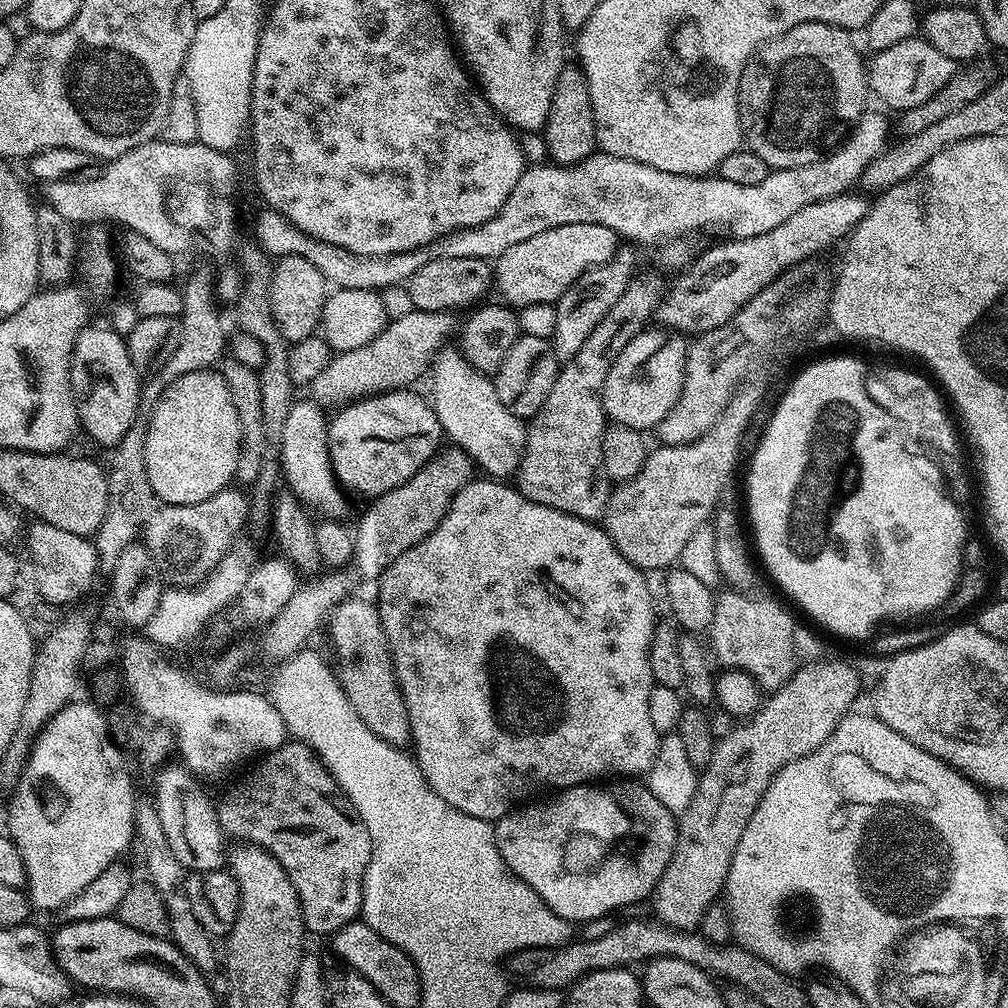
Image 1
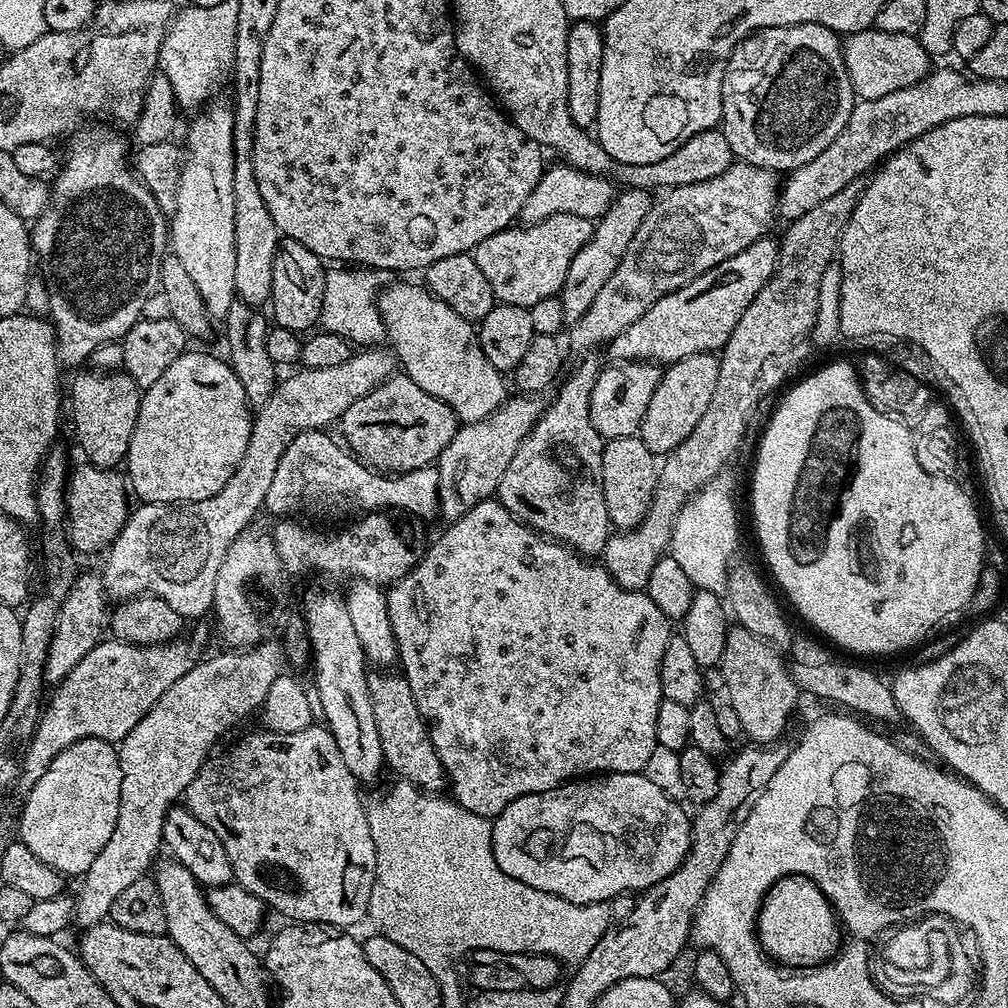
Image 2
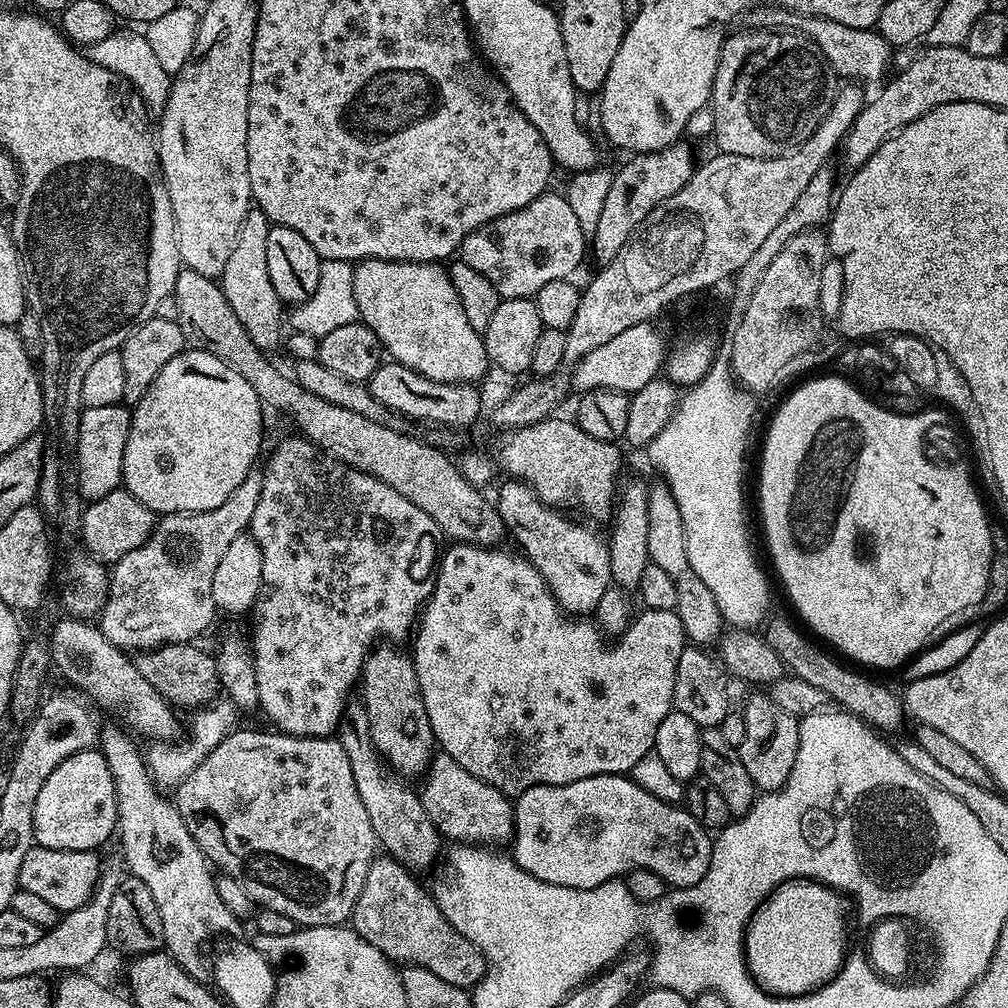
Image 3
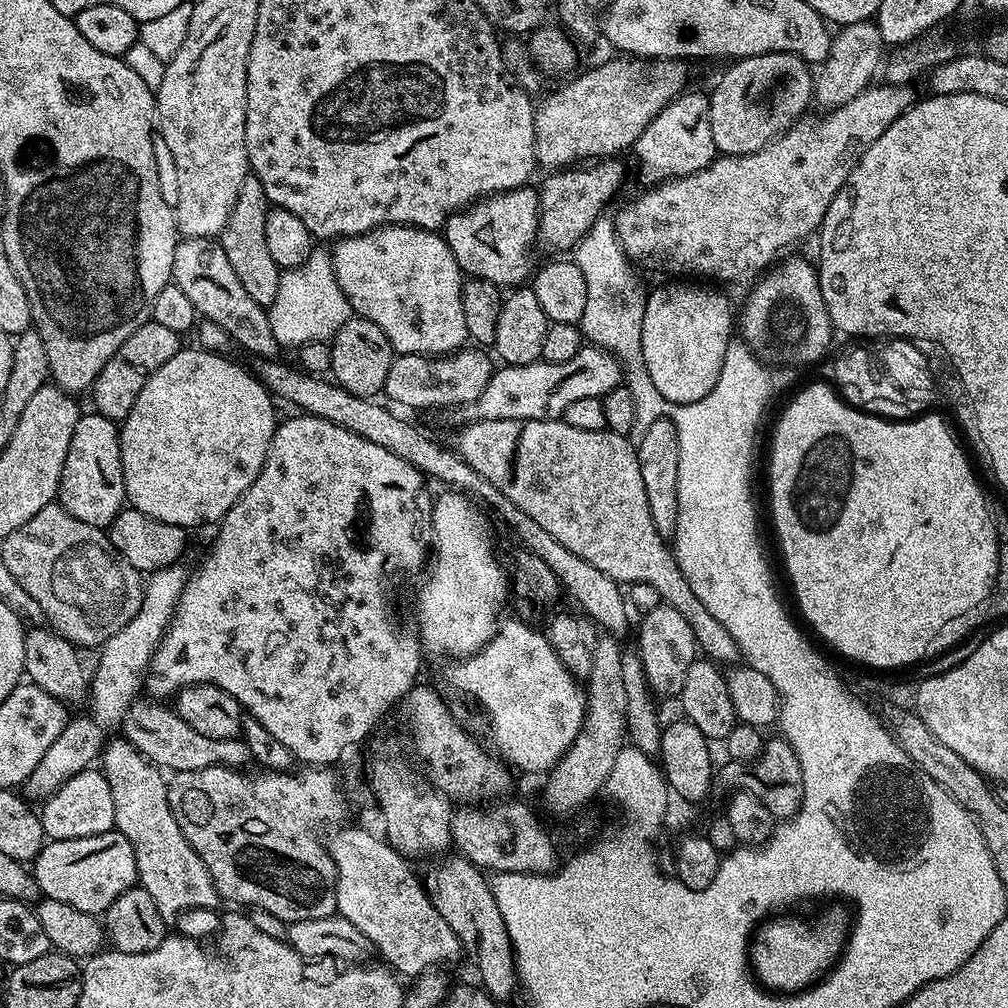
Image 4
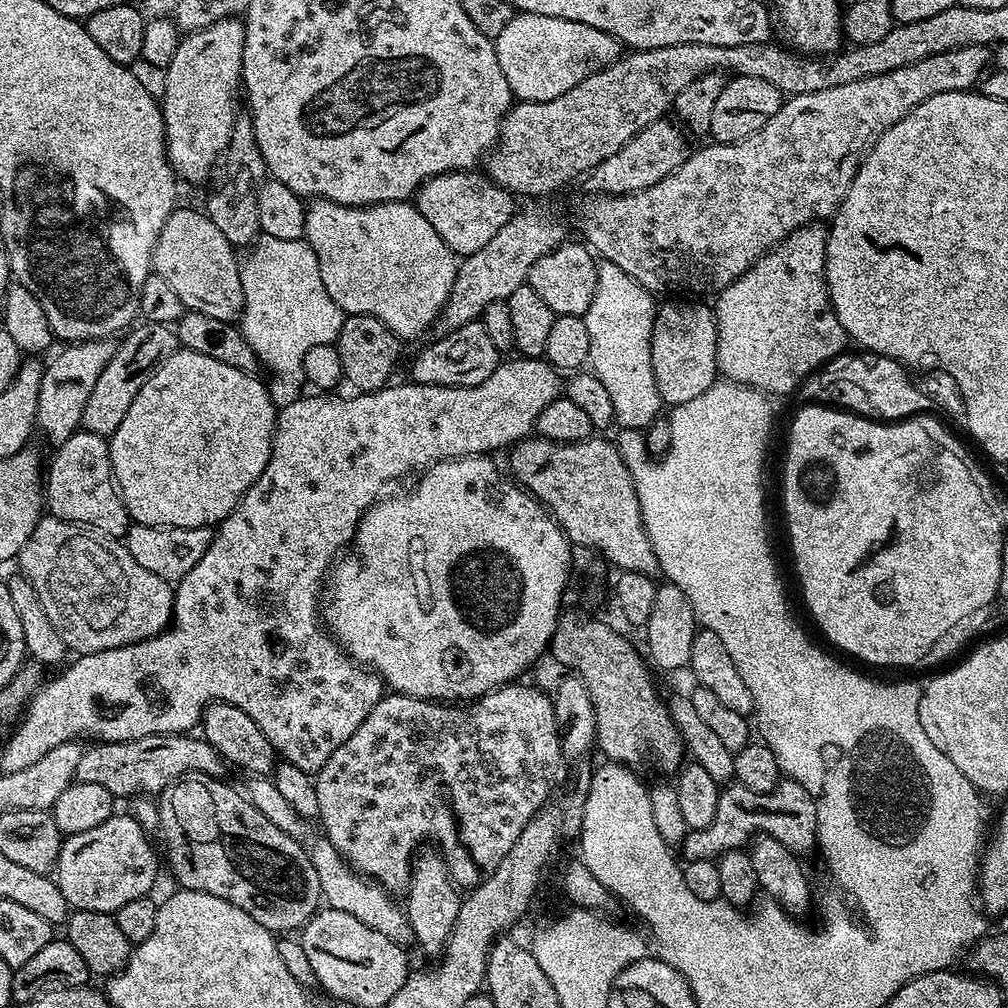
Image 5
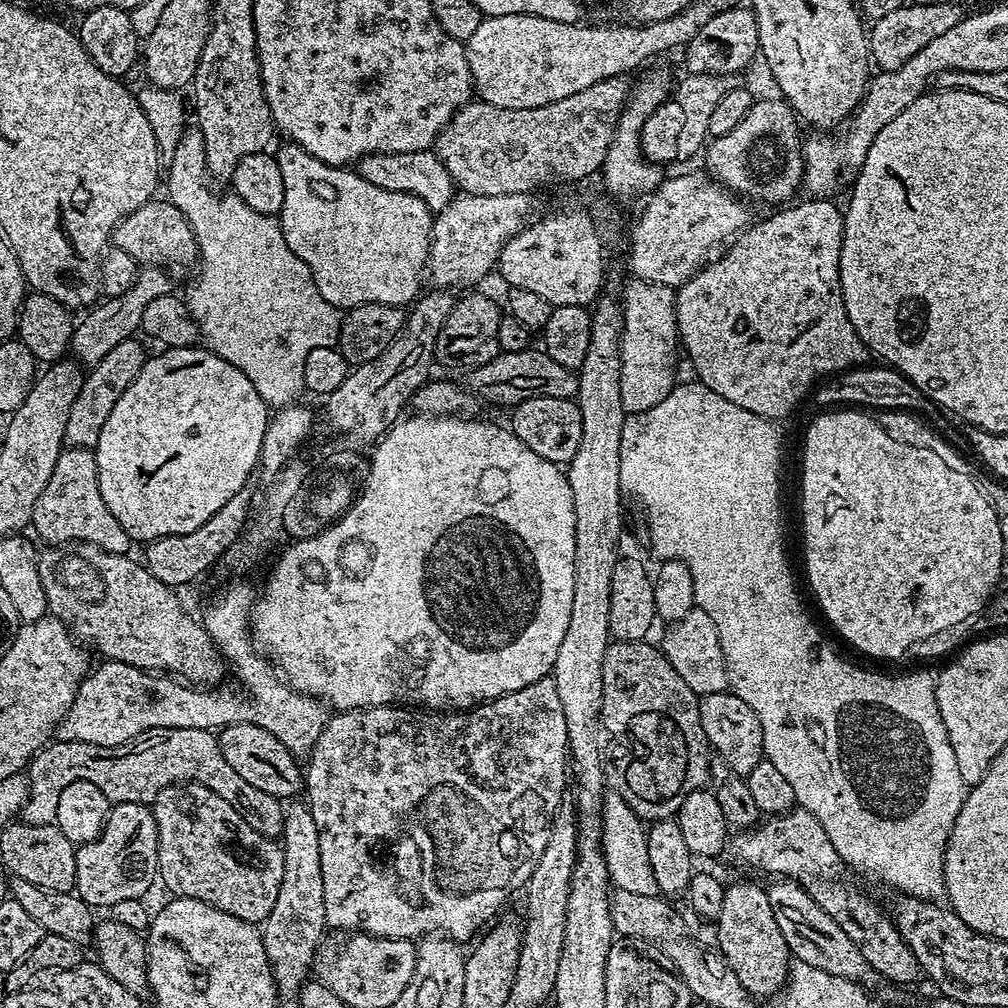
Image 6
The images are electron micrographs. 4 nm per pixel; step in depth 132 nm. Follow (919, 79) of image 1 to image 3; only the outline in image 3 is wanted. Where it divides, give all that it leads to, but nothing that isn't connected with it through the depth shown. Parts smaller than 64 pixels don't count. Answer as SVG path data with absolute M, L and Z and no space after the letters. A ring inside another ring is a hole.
M761 6L755 9L755 27L760 30L780 30L787 26L795 30L801 36L808 37L813 44L817 44L820 53L824 56L825 65L833 73L845 76L848 82L864 82L860 80L880 80L885 79L884 71L888 68L888 63L892 60L894 49L891 44L882 38L879 32L871 28L855 28L854 26L842 26L842 22L834 22L830 18L821 16L801 16L793 14L787 8L773 6Z

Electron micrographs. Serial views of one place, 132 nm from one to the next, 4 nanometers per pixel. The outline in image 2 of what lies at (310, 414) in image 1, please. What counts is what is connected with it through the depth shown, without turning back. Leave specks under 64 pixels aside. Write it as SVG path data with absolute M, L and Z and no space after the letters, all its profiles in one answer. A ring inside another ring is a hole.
M324 430L303 432L286 446L286 454L282 454L282 462L278 462L278 470L274 474L274 482L264 499L264 508L272 511L276 518L292 518L295 512L356 512L367 514L381 510L401 508L420 520L436 520L440 515L440 491L438 490L438 470L432 464L422 466L418 470L384 475L371 470L367 464L361 464L351 451L345 450L339 443L328 437Z

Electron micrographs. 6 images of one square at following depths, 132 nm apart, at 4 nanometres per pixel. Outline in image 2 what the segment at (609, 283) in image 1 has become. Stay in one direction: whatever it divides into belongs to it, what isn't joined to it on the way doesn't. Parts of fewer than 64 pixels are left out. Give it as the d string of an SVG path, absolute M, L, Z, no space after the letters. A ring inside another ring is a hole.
M625 187L617 191L610 207L595 221L592 238L586 242L586 246L582 246L582 250L578 250L578 254L574 254L574 262L570 262L570 270L566 270L566 282L558 293L565 321L575 322L582 318L601 292L602 286L609 282L610 276L622 261L627 246L633 241L639 224L654 203L653 197L648 196L651 195L645 189Z

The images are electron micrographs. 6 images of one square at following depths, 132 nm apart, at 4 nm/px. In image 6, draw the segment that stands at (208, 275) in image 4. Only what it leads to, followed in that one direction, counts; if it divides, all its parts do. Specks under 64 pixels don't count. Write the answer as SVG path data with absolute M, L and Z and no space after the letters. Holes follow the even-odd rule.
M167 198L148 200L142 206L138 206L138 210L134 210L134 214L122 218L122 222L118 222L118 226L112 232L111 243L118 250L126 250L126 254L130 254L130 258L134 258L137 265L140 266L167 266L169 269L188 268L192 263L193 267L198 260L196 236L192 233L190 222L184 217L182 210L178 210L178 206L171 204Z

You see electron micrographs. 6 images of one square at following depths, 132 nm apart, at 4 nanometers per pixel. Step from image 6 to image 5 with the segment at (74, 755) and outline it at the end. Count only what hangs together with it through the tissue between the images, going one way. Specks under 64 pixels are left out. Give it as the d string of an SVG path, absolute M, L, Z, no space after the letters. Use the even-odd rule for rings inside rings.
M196 734L147 736L130 742L96 742L91 746L93 748L85 747L82 758L78 758L75 779L79 782L94 782L98 786L106 786L113 798L159 794L173 780L198 772L205 772L208 776L225 775L226 761Z

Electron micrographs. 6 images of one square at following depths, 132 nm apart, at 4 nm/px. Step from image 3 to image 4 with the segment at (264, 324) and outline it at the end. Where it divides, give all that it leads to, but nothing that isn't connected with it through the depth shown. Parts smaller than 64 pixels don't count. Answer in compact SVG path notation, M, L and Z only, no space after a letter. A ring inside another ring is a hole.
M248 175L242 182L242 190L238 190L238 198L230 210L230 218L218 237L222 250L226 250L226 258L230 258L230 266L234 266L234 274L238 274L238 282L246 289L246 294L254 298L254 302L265 306L274 302L280 285L282 269L270 258L270 250L266 246L266 214L269 202L262 190L262 182L254 175Z

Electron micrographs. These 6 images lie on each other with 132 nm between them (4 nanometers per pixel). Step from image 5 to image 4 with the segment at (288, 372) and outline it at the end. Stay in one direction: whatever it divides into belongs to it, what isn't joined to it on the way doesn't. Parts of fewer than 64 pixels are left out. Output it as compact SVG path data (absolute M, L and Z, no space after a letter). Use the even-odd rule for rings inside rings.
M313 247L312 253L296 268L280 273L280 285L274 302L267 305L270 330L285 349L298 350L310 342L331 341L337 330L353 316L350 302L342 294L334 278L332 253L327 247ZM325 248L325 249L324 249Z

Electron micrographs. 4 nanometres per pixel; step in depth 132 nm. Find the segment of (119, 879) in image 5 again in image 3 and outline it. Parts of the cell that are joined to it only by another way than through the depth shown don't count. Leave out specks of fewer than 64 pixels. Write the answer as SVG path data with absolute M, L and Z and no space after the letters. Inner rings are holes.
M33 846L26 850L22 870L18 870L20 887L30 894L41 896L57 913L73 912L85 904L96 892L96 884L102 875L100 855L96 850L50 850Z

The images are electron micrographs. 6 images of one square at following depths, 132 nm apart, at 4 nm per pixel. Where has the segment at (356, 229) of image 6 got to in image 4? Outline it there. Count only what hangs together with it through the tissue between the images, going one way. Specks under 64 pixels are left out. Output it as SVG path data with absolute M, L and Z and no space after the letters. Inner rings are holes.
M387 224L361 236L346 236L331 249L334 278L350 302L353 313L378 326L390 342L393 353L402 356L446 356L460 351L468 340L466 317L462 315L462 286L465 277L439 231L411 228L408 224Z

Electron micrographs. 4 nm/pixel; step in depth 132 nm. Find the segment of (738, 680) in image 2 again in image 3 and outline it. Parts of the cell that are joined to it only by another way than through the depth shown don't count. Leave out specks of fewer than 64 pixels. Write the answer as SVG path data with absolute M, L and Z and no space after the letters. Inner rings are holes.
M756 690L742 707L742 715L746 722L746 734L740 743L742 766L746 766L746 774L756 783L761 793L775 792L783 786L786 778L790 778L790 770L794 770L794 758L798 758L800 745L800 720L786 714L782 706L772 701L771 695Z

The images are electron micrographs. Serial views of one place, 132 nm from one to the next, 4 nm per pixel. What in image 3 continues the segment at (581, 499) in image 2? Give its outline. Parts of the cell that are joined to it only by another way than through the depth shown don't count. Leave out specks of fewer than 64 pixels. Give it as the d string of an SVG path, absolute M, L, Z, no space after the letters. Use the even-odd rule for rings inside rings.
M508 478L505 481L495 506L505 529L520 543L519 551L527 556L538 574L542 574L549 592L563 611L569 614L595 613L602 594L614 584L605 537L600 537L591 528L591 523L579 524L563 511L550 510L521 480Z

